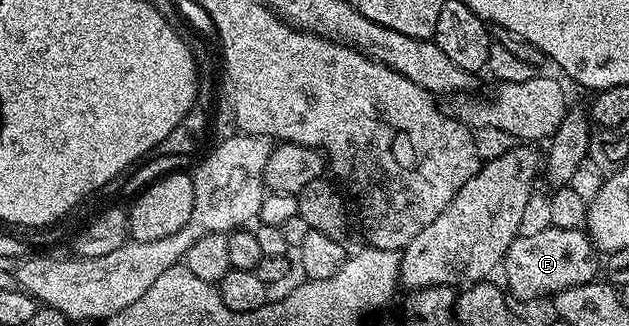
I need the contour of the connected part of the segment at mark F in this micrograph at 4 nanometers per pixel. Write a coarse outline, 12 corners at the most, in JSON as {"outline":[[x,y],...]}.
{"outline":[[583,228],[521,232],[502,262],[520,301],[587,285],[601,269]]}

